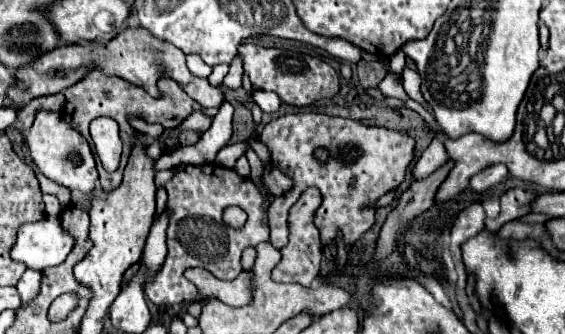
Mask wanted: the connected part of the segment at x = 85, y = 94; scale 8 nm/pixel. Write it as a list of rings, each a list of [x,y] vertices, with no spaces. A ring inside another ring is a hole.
[[[92,71],[92,75],[88,75],[88,79],[82,79],[80,83],[76,83],[76,85],[72,85],[72,87],[68,87],[68,89],[64,91],[64,95],[66,95],[66,107],[64,107],[64,111],[72,111],[72,113],[70,113],[70,123],[72,123],[72,127],[76,127],[76,131],[80,131],[80,133],[86,137],[91,147],[96,168],[100,175],[99,182],[102,189],[108,191],[108,189],[118,187],[122,182],[122,172],[124,169],[122,169],[121,172],[117,169],[113,173],[108,173],[108,171],[101,167],[99,170],[101,161],[97,157],[89,133],[89,125],[92,119],[102,117],[102,115],[116,119],[122,142],[124,144],[124,141],[126,141],[126,147],[129,145],[131,154],[132,141],[134,141],[136,131],[128,125],[128,117],[130,117],[130,115],[142,117],[144,121],[148,121],[150,124],[159,123],[164,129],[172,129],[180,125],[192,111],[202,109],[200,103],[196,103],[192,97],[188,97],[188,95],[184,93],[184,89],[182,89],[178,83],[172,83],[172,79],[160,79],[158,89],[164,93],[164,97],[162,97],[162,99],[152,99],[142,87],[132,85],[132,83],[124,83],[124,79],[108,79],[106,75],[100,75],[100,71]],[[126,107],[128,107],[128,113],[126,113]]]

